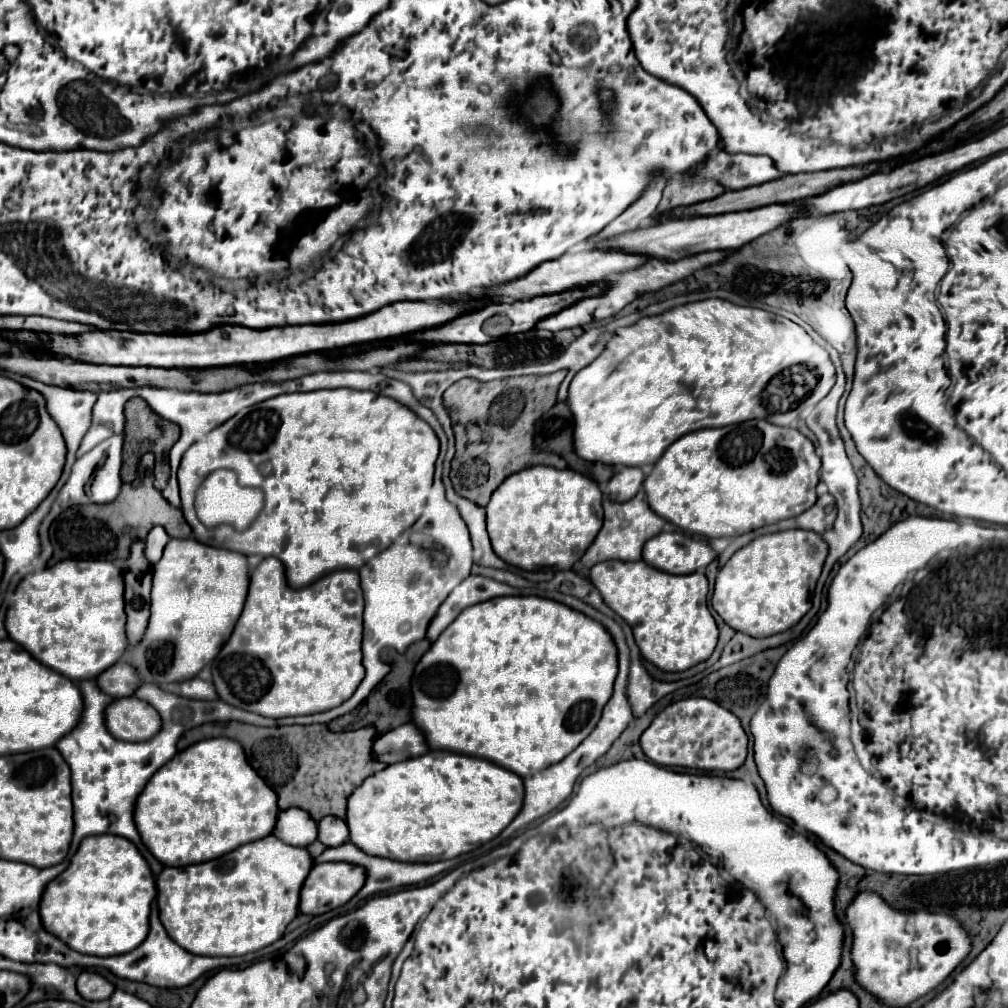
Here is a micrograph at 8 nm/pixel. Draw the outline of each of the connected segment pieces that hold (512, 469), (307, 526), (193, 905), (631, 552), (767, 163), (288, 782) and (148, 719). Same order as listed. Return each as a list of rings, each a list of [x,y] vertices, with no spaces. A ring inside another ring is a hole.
[[[566,372],[546,376],[518,376],[492,382],[478,382],[472,378],[458,380],[444,392],[444,406],[452,418],[456,434],[456,454],[452,460],[450,480],[454,490],[478,504],[486,506],[492,492],[510,476],[530,466],[566,468],[560,456],[538,452],[532,444],[534,422],[556,404],[556,392]],[[518,392],[524,398],[524,408],[518,416]]]
[[[350,388],[280,394],[240,410],[184,452],[178,470],[182,512],[198,542],[246,556],[274,556],[286,566],[286,580],[290,588],[302,588],[332,570],[360,570],[370,558],[386,550],[406,528],[410,528],[424,510],[436,458],[438,436],[434,430],[410,408],[388,396]],[[254,454],[260,454],[260,458],[254,460]],[[218,468],[234,468],[242,484],[264,488],[268,494],[266,508],[246,532],[234,532],[230,526],[210,530],[196,518],[194,494],[198,484],[202,484],[202,480]],[[284,496],[298,502],[298,506],[292,514],[274,516],[274,508]]]
[[[272,834],[262,840],[244,844],[234,852],[228,852],[210,862],[190,864],[182,868],[164,868],[164,872],[156,880],[160,922],[166,928],[168,936],[190,954],[244,956],[248,952],[262,950],[280,940],[286,926],[298,914],[298,900],[300,900],[298,884],[304,882],[310,868],[312,858],[304,848],[290,848]]]
[[[642,490],[624,504],[604,500],[604,526],[580,562],[586,570],[590,570],[594,564],[604,560],[640,560],[644,542],[656,536],[662,530],[662,526],[664,520],[660,516],[654,516],[654,512],[650,512],[650,506],[646,504],[646,494]]]
[[[718,152],[716,158],[708,158],[706,164],[698,166],[696,172],[704,178],[714,178],[726,190],[742,190],[762,182],[780,178],[774,162],[768,156],[750,156],[750,154],[726,154]]]
[[[216,722],[188,730],[182,740],[178,740],[178,750],[196,744],[202,738],[218,736],[226,736],[242,744],[250,766],[278,794],[280,810],[296,806],[310,812],[316,822],[322,820],[322,816],[344,818],[346,802],[354,788],[358,788],[358,784],[362,784],[368,776],[386,768],[382,762],[372,758],[372,744],[376,738],[374,728],[336,734],[330,732],[326,724],[260,728],[244,722]]]
[[[136,696],[112,700],[104,710],[104,722],[114,738],[126,742],[148,740],[162,726],[158,712]]]

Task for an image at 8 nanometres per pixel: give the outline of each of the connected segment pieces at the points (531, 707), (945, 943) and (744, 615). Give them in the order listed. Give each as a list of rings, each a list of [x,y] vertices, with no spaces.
[[[506,596],[506,598],[492,598],[474,606],[468,606],[460,612],[460,616],[438,636],[436,642],[432,642],[430,650],[420,658],[420,662],[414,668],[410,692],[412,692],[412,708],[410,708],[410,722],[416,724],[416,728],[426,736],[426,744],[430,750],[450,750],[456,754],[476,756],[484,758],[492,764],[498,764],[510,772],[516,772],[520,778],[528,778],[554,762],[560,762],[566,758],[598,724],[602,716],[602,708],[612,696],[612,684],[618,672],[618,660],[616,660],[616,648],[610,640],[610,634],[598,624],[596,620],[560,604],[548,598],[538,596]]]
[[[860,894],[846,918],[854,932],[852,960],[856,982],[888,1006],[904,1006],[934,990],[970,952],[970,940],[960,922],[948,914],[894,912],[878,894]]]
[[[784,530],[760,536],[740,548],[718,572],[712,608],[720,618],[752,638],[766,638],[790,630],[810,610],[810,592],[822,572],[828,546],[816,532]]]

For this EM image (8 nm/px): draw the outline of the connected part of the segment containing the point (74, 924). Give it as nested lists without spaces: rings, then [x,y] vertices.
[[[86,836],[70,866],[46,884],[40,918],[50,934],[80,954],[118,956],[138,948],[146,938],[152,900],[154,876],[130,840],[122,836]]]

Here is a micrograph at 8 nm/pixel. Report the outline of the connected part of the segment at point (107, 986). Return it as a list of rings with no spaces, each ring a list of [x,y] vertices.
[[[82,972],[78,976],[78,992],[82,998],[86,1000],[92,1000],[92,1002],[100,1002],[100,1000],[108,1000],[112,994],[114,994],[114,986],[98,976],[98,974],[92,974],[92,972]]]

